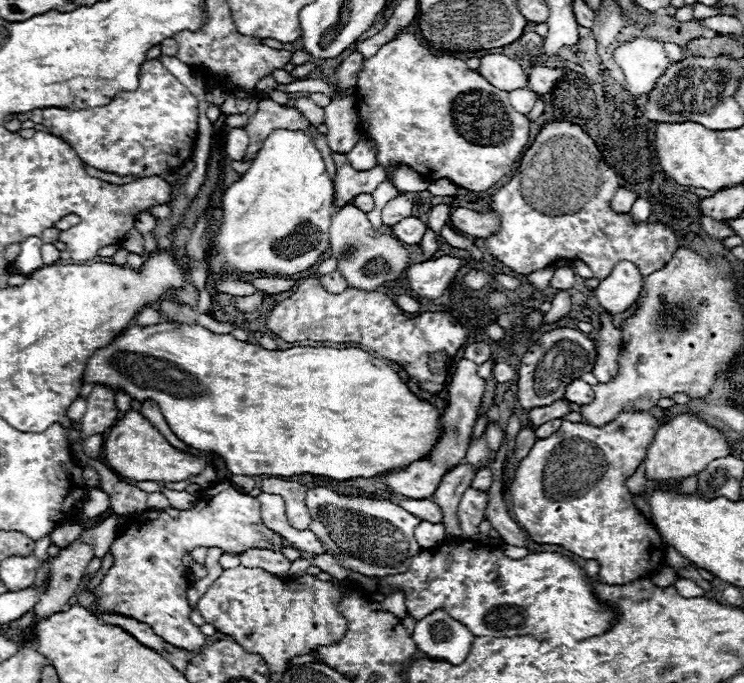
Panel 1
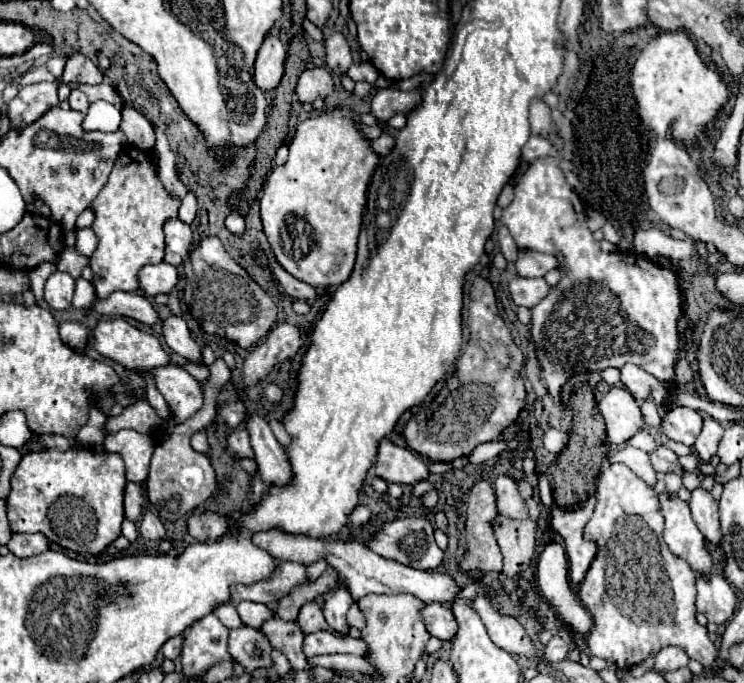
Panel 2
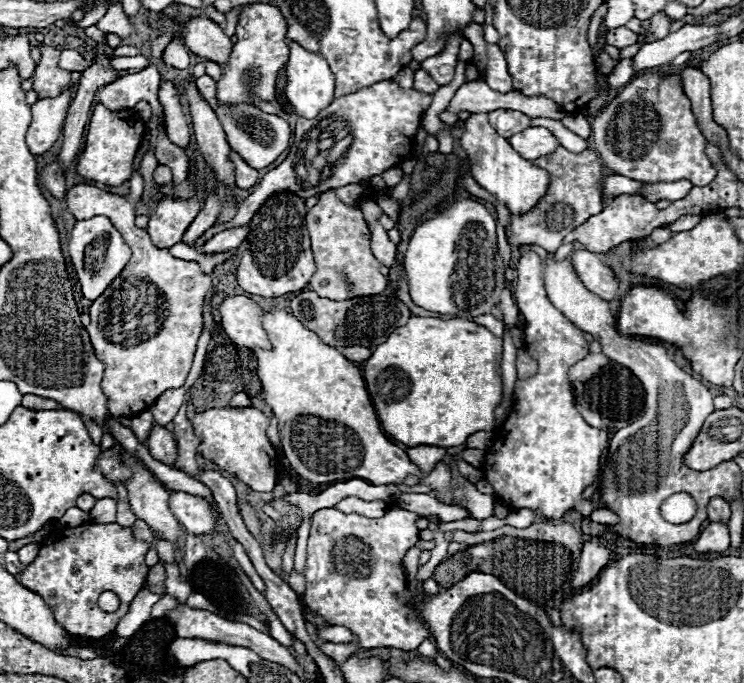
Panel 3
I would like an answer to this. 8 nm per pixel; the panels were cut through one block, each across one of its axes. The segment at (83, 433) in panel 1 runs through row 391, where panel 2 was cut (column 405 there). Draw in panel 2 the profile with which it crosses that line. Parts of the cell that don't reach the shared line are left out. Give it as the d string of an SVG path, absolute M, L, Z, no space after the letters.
M378 90L372 98L370 112L376 120L388 122L394 114L410 112L410 104L418 100L418 90L400 92L400 90Z

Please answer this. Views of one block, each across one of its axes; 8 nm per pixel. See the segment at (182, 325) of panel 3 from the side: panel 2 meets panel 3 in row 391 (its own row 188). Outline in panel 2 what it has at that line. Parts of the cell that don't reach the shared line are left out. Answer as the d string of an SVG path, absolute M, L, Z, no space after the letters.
M126 146L110 172L102 192L92 200L92 230L98 236L98 248L92 254L90 268L94 272L94 288L98 298L110 292L132 292L138 288L138 270L146 264L158 264L164 258L164 224L178 216L182 200L172 196L156 170L152 154L136 146Z

